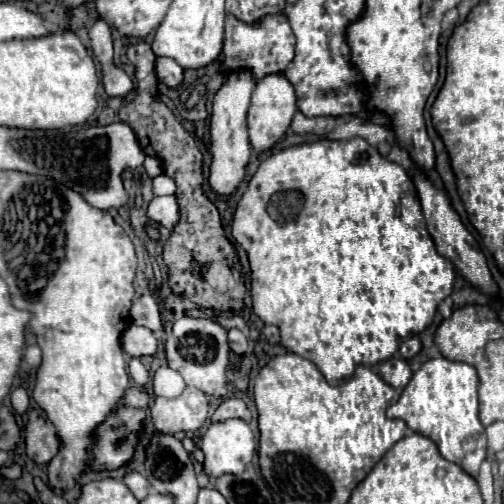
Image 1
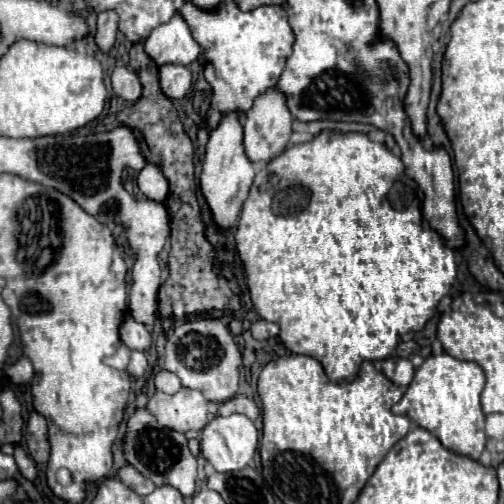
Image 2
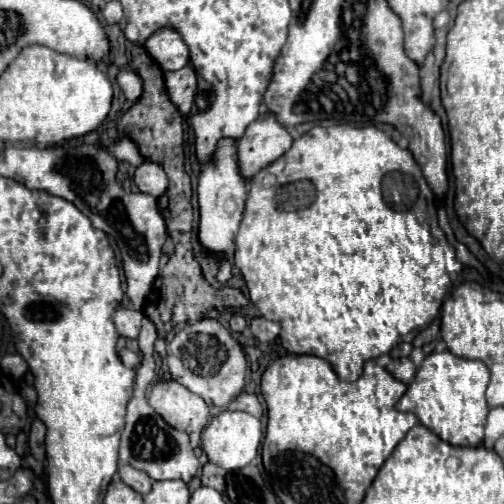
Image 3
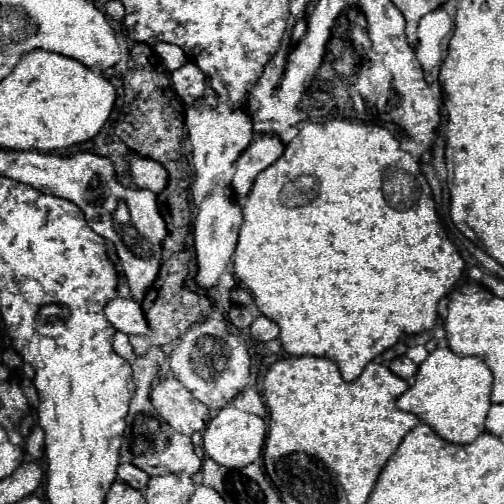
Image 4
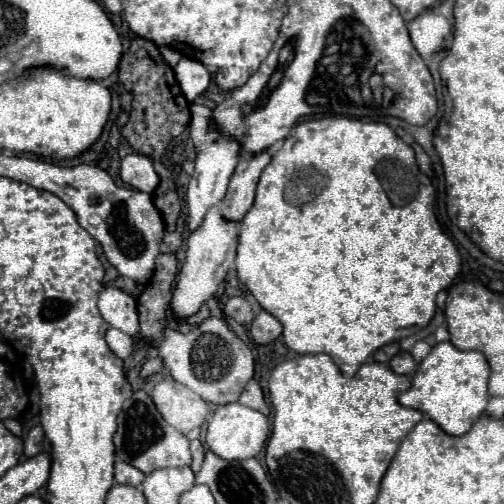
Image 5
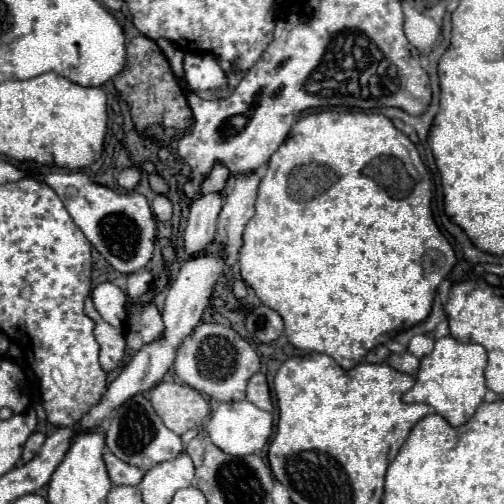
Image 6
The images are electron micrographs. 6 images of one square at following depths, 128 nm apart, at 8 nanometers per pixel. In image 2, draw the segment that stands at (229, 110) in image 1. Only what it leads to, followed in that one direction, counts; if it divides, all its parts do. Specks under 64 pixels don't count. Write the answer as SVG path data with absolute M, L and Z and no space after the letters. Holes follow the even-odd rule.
M228 112L222 116L220 124L210 130L210 140L206 144L206 158L200 176L200 190L220 228L230 228L236 222L240 208L248 198L252 180L254 180L254 166L244 152L240 112Z

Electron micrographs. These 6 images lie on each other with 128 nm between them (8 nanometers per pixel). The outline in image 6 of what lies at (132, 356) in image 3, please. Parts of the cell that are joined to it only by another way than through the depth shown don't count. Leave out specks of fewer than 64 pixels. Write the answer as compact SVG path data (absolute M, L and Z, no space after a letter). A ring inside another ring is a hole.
M88 298L86 300L86 314L96 322L96 330L94 330L94 336L100 344L100 364L104 370L112 372L120 362L122 362L122 356L124 356L124 350L126 350L126 340L124 340L124 334L122 330L110 326L108 322L102 320L102 316L96 312L92 300Z

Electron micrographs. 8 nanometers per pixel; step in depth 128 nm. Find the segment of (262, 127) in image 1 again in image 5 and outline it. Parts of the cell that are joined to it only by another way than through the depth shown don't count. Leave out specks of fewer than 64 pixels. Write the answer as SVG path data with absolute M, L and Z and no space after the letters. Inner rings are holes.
M266 150L260 154L254 154L252 158L240 158L232 174L232 180L228 184L228 192L224 200L218 204L224 218L240 222L242 216L252 208L260 174L268 166L270 160L272 158Z

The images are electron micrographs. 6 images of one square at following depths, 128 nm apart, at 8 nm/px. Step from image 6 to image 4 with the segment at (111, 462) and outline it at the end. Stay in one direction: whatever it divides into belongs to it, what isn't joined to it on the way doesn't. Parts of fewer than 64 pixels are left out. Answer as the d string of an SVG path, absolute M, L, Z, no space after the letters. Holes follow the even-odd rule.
M122 462L122 464L118 466L118 478L120 478L122 482L138 488L140 492L146 488L146 484L148 484L148 480L150 480L150 476L148 476L144 470L140 470L140 468L136 468L134 464L128 464L128 462Z

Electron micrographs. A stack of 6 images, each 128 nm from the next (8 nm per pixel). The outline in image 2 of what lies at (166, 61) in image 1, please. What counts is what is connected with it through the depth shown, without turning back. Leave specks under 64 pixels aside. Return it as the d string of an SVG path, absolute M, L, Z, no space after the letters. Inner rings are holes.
M176 64L160 66L160 88L168 98L172 100L184 98L190 86L192 86L192 76L186 66L176 66Z

